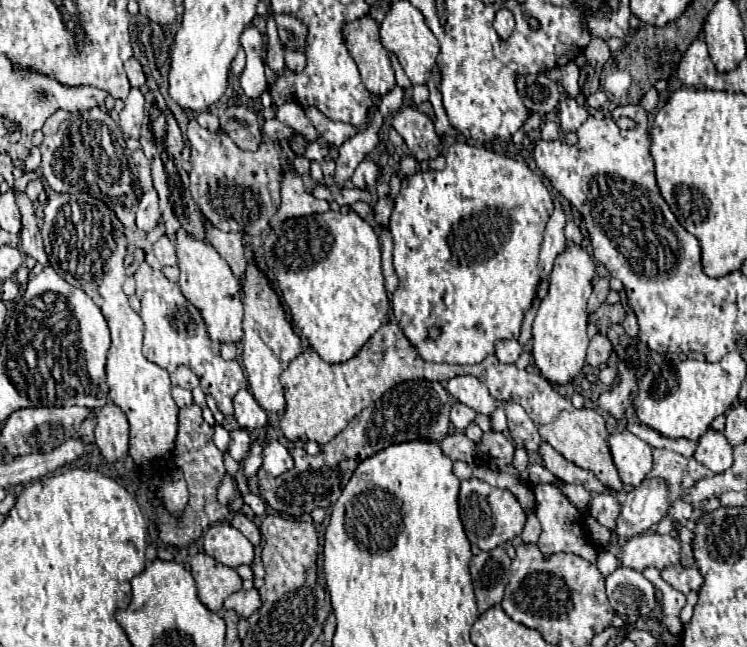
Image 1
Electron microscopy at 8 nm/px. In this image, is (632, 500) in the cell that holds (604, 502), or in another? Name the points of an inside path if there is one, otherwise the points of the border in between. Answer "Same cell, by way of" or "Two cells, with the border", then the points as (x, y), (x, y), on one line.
Two cells, with the border (613, 531), (614, 528), (616, 528), (617, 526), (617, 519), (621, 512), (622, 502), (620, 502), (620, 497)

